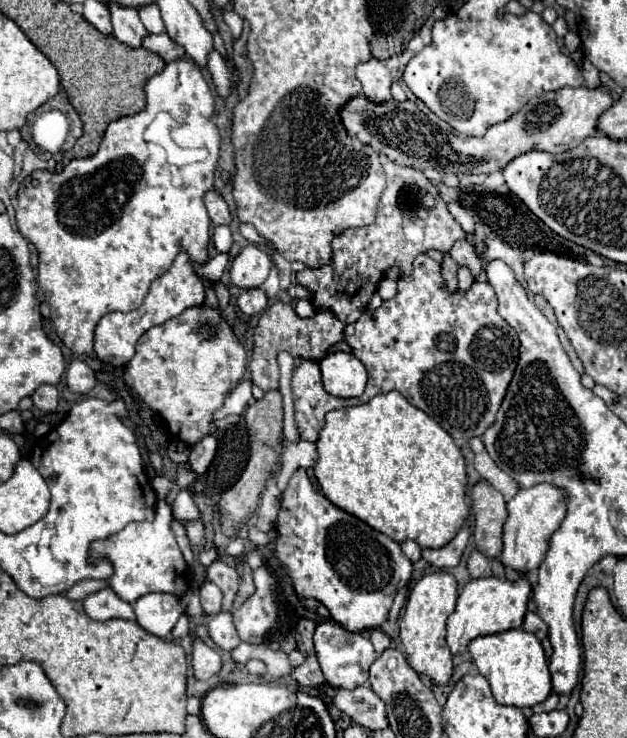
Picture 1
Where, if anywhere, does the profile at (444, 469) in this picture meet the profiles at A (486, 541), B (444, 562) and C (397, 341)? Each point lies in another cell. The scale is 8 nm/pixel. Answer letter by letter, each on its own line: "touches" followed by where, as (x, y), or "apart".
A: touches (470, 502)
B: touches (447, 542)
C: touches (384, 393)

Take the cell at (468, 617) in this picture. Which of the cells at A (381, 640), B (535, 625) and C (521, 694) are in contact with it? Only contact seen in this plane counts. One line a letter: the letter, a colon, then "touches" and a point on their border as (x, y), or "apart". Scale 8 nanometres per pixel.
A: apart
B: touches (523, 618)
C: touches (491, 633)

